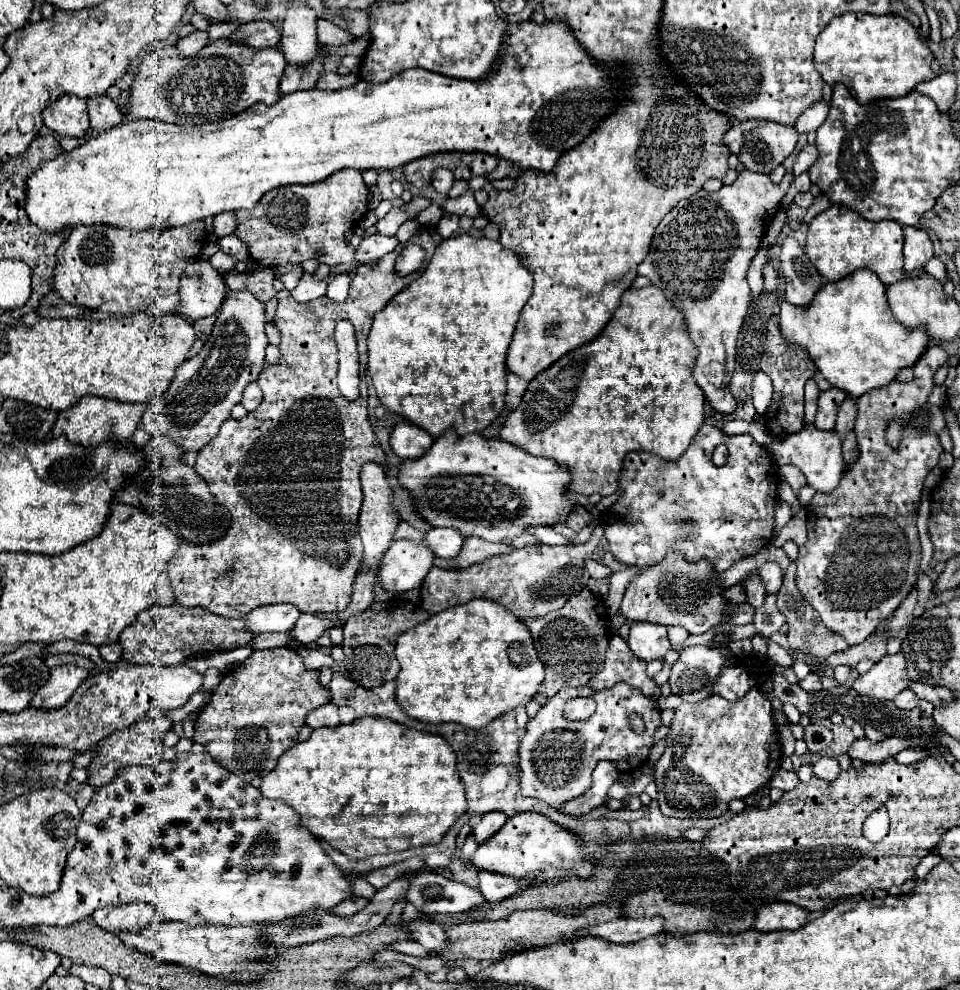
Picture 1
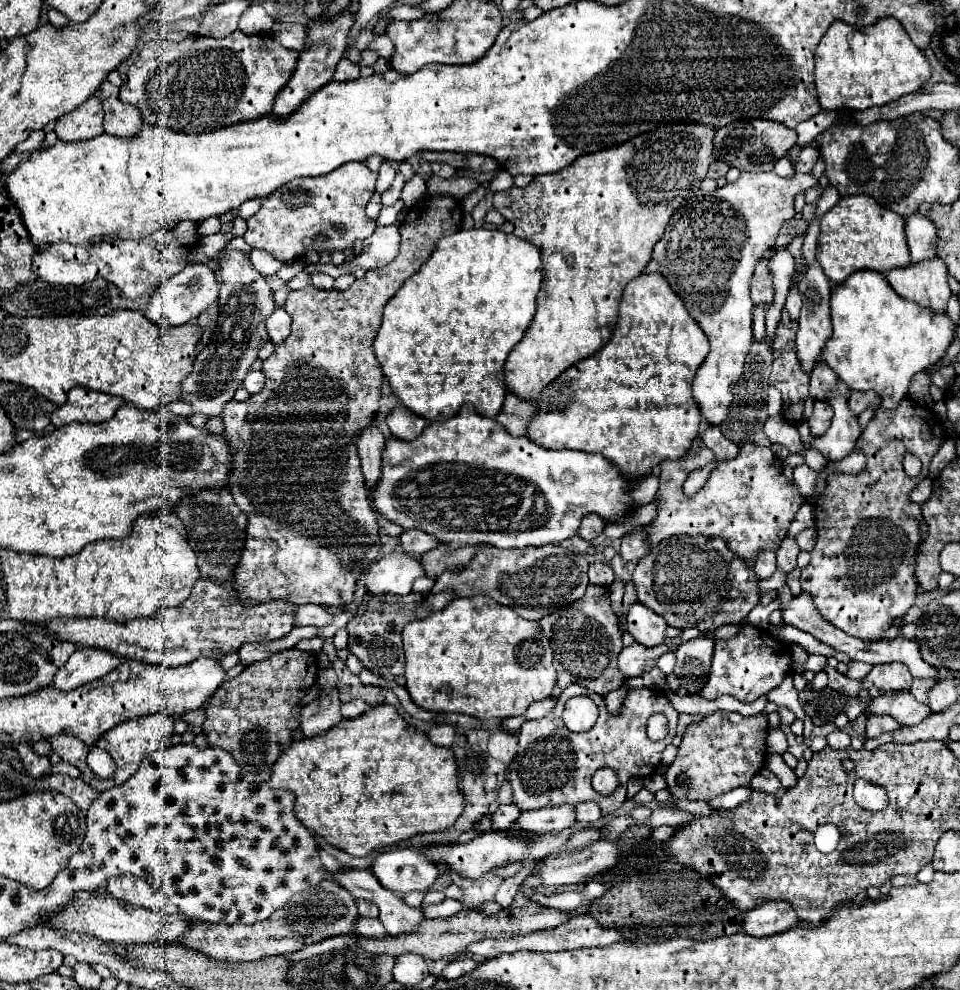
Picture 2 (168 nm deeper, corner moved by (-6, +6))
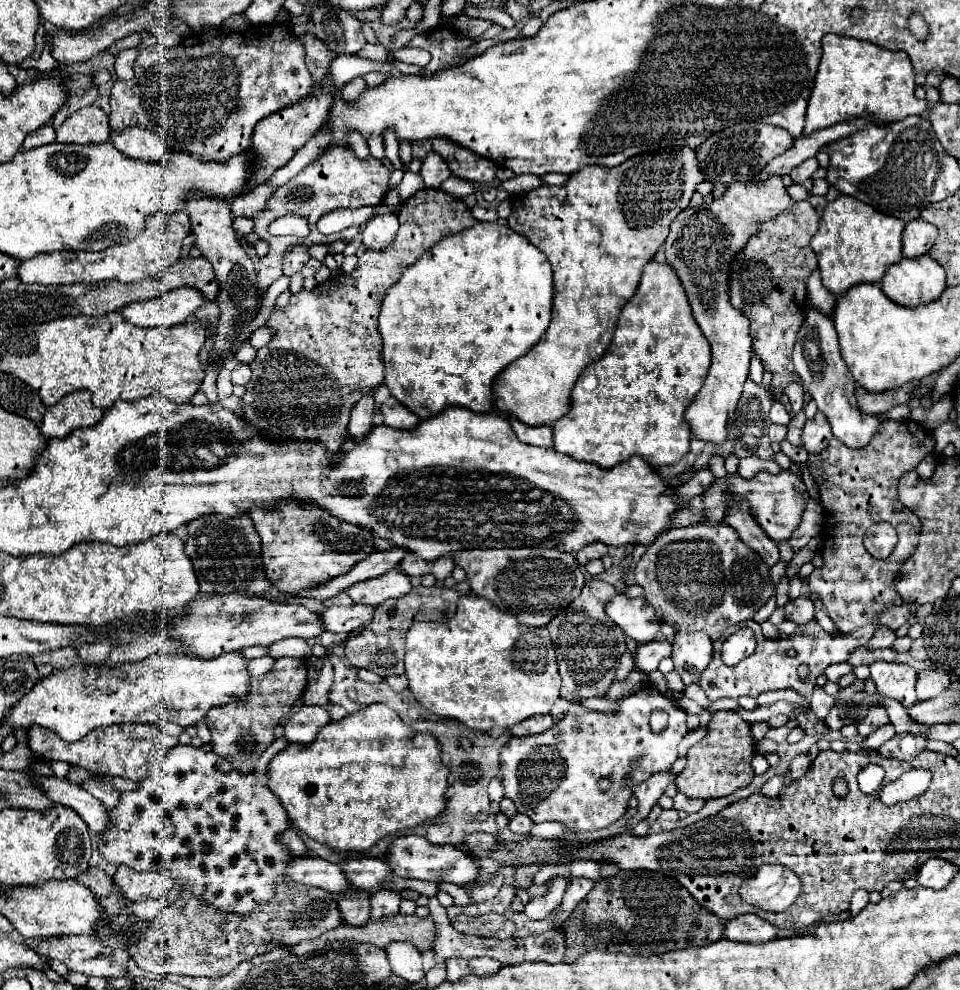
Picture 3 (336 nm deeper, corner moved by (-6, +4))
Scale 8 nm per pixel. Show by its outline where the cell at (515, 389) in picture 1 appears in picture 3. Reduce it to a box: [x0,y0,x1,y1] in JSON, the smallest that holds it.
[508,417,552,447]

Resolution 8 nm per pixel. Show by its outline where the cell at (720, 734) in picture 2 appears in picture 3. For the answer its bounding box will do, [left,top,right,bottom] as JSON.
[674,710,756,801]

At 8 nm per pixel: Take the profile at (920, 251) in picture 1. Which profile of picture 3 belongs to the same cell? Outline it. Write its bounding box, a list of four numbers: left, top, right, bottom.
[902,219,938,257]

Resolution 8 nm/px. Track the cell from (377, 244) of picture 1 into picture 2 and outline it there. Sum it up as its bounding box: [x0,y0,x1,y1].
[308,223,400,277]

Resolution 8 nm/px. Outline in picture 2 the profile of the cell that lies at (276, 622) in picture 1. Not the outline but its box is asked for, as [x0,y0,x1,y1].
[294,605,334,627]

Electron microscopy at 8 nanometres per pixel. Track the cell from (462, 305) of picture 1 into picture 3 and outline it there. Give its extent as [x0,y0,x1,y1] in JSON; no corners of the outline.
[378,223,554,419]

